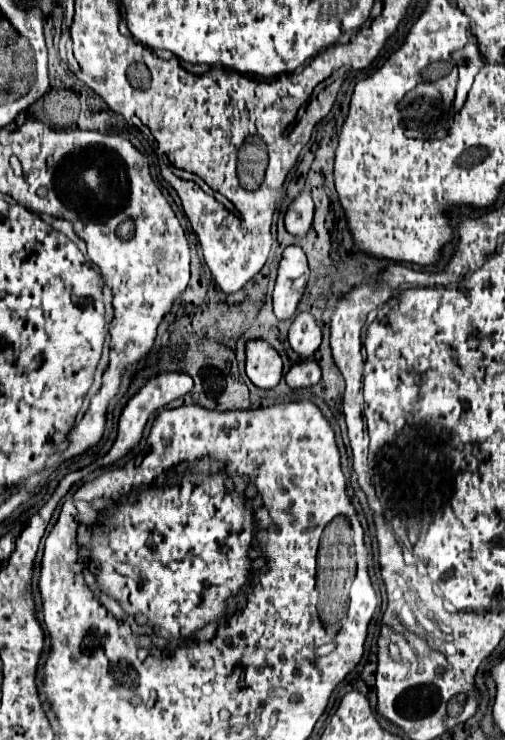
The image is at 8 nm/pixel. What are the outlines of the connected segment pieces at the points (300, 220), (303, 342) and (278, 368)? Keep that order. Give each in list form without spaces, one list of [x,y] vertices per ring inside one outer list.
[[[302,192],[288,208],[286,212],[286,230],[294,238],[304,238],[312,230],[312,220],[314,220],[314,202],[308,192]]]
[[[298,314],[296,320],[290,326],[290,334],[288,334],[288,342],[292,346],[292,350],[302,358],[308,360],[314,356],[314,352],[318,350],[322,340],[322,332],[314,320],[312,314]]]
[[[262,340],[246,344],[246,374],[254,386],[270,390],[282,378],[282,360],[274,348]]]

